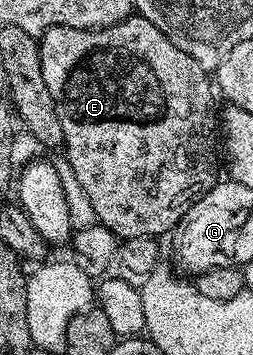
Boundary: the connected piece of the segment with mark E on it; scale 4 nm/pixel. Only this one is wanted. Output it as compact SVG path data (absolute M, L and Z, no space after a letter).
M130 16L124 18L119 24L108 26L102 30L80 30L79 28L67 28L66 26L56 26L45 31L39 38L39 60L43 70L43 84L47 84L47 92L51 92L51 100L55 104L55 112L59 112L59 124L63 124L63 143L64 157L68 159L71 168L75 172L75 178L79 180L79 184L83 186L83 191L91 200L91 207L94 208L96 221L102 226L106 226L109 231L116 234L118 239L124 240L127 238L151 238L156 239L157 234L168 235L179 224L179 220L183 220L183 216L187 212L187 208L191 208L191 204L195 204L195 200L202 198L211 187L216 186L219 181L217 175L217 158L219 162L219 110L218 107L213 107L213 94L215 98L215 86L211 81L210 75L201 67L199 60L191 60L191 56L187 56L187 52L183 52L183 48L175 48L175 44L171 44L171 40L167 40L167 36L163 36L163 32L159 32L159 28L155 28L155 24L151 24L151 20L140 16Z

